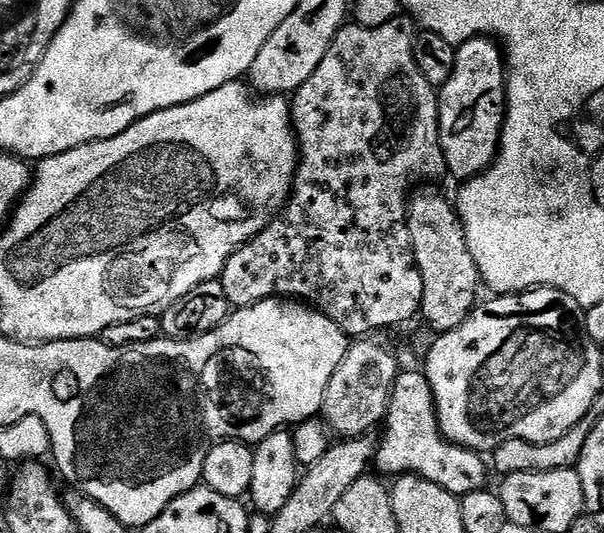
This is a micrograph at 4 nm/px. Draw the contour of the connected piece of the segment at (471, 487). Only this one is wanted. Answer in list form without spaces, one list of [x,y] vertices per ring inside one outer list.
[[[403,370],[395,377],[382,428],[383,437],[378,437],[373,464],[381,471],[388,472],[391,478],[404,474],[419,476],[422,480],[428,480],[445,491],[452,492],[457,498],[470,492],[484,491],[486,484],[483,483],[489,477],[484,457],[482,460],[478,451],[462,448],[459,444],[449,444],[443,439],[435,415],[435,399],[422,371]]]

